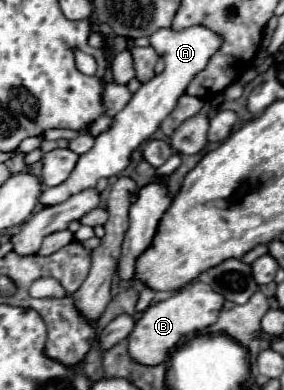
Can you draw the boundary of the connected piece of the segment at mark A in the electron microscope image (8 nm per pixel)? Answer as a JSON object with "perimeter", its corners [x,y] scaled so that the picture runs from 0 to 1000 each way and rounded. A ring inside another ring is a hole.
{"perimeter":[[[676,67],[634,82],[613,82],[606,72],[570,72],[563,82],[542,82],[528,92],[528,118],[549,128],[549,138],[577,154],[585,174],[570,190],[542,195],[528,210],[500,215],[472,246],[458,251],[458,262],[401,297],[387,328],[359,344],[338,349],[331,374],[296,390],[268,421],[268,431],[254,436],[254,446],[232,456],[232,467],[162,482],[141,503],[141,523],[148,528],[190,528],[211,523],[225,513],[239,513],[246,503],[303,487],[303,482],[331,482],[345,456],[387,456],[423,446],[451,421],[458,421],[458,395],[507,364],[528,359],[535,344],[549,338],[549,328],[563,323],[563,313],[613,282],[627,251],[648,241],[662,210],[704,185],[718,179],[718,169],[732,164],[739,144],[775,123],[782,103],[775,92],[761,92],[754,82],[739,82],[718,67]]]}

